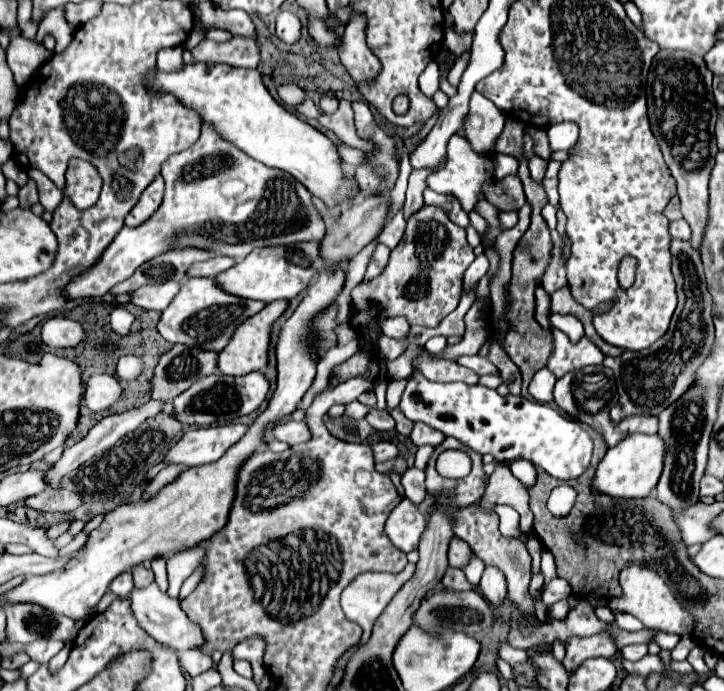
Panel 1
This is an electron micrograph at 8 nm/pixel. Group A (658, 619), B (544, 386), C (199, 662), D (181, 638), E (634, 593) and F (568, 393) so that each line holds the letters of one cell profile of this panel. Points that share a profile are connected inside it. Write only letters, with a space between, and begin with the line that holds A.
A E
B
C
D
F

